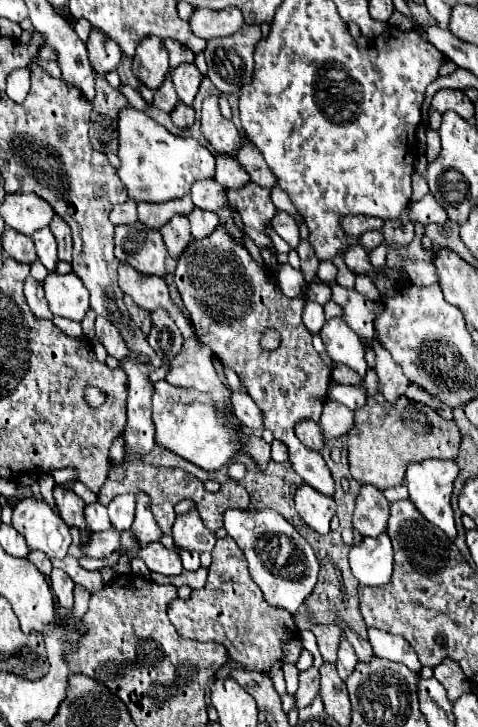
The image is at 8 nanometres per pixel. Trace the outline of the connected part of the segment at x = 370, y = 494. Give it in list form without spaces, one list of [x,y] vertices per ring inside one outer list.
[[[364,484],[356,496],[356,508],[352,512],[354,528],[362,536],[378,536],[388,524],[388,508],[390,502],[384,494],[378,488]]]

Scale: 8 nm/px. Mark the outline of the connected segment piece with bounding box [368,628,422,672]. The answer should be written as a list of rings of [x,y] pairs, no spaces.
[[[368,628],[368,640],[374,648],[374,656],[380,656],[380,658],[386,658],[392,662],[400,662],[400,664],[408,666],[412,672],[420,672],[422,664],[418,662],[414,648],[410,646],[410,642],[404,636],[394,636],[384,630]]]

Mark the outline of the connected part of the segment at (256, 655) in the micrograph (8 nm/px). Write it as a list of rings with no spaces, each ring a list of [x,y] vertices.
[[[230,536],[218,540],[212,550],[206,586],[194,590],[190,600],[176,598],[170,604],[168,616],[180,636],[202,642],[220,642],[232,660],[240,662],[246,670],[256,672],[270,670],[274,662],[282,660],[282,642],[296,638],[298,632],[290,612],[272,608],[260,596],[260,588],[256,588],[254,580],[248,576],[244,552],[236,548]]]

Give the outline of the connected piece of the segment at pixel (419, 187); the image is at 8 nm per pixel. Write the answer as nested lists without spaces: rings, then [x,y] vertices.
[[[412,174],[412,202],[420,200],[422,196],[428,194],[428,184],[426,184],[426,178],[420,176],[420,174]]]

